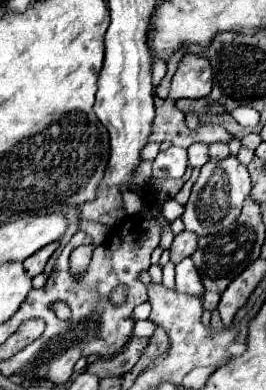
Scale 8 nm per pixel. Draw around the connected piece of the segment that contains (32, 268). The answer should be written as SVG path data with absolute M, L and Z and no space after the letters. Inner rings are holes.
M52 242L52 244L44 246L44 250L38 250L36 254L32 254L32 258L24 260L24 270L26 270L26 274L28 274L30 278L38 276L38 274L44 270L48 258L54 254L54 250L56 250L58 246L60 246L60 242Z

